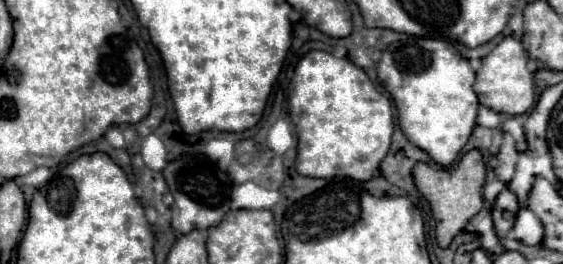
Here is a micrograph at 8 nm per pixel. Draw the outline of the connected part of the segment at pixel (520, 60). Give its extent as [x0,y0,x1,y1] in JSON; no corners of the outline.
[475,36,533,114]

